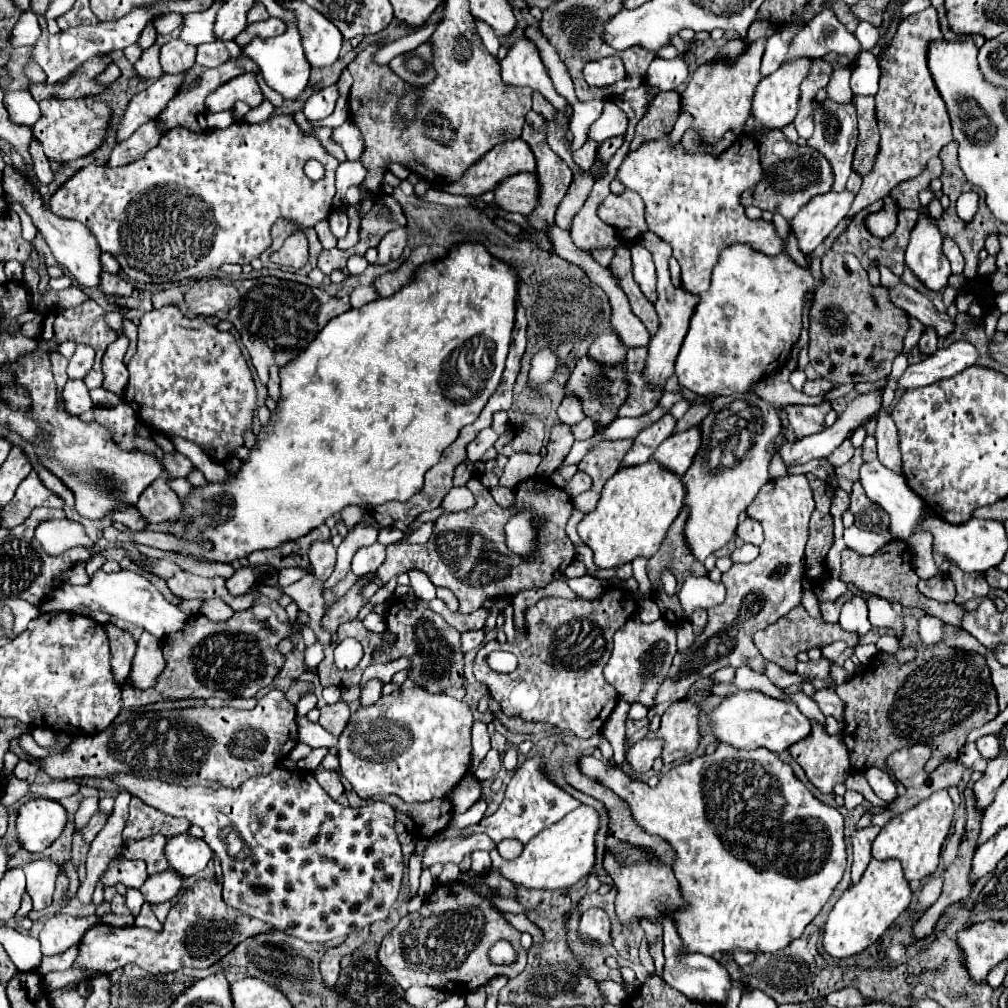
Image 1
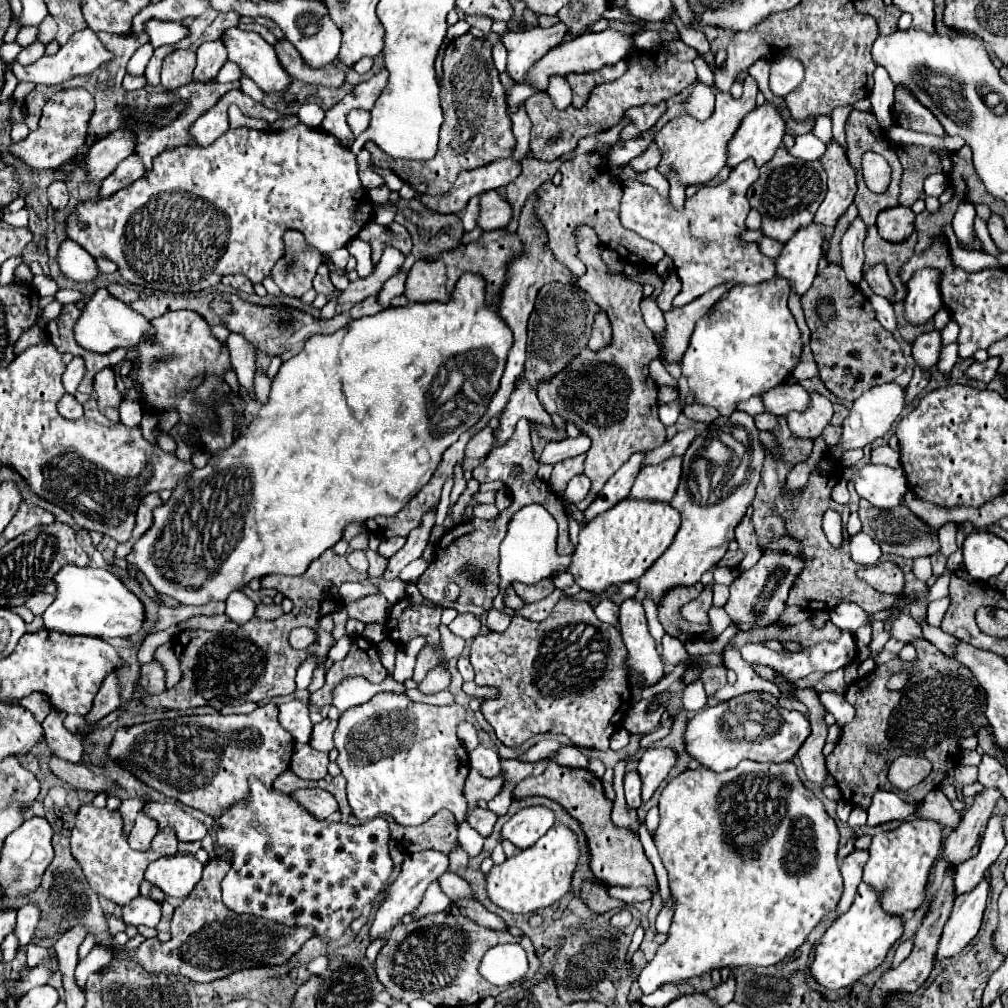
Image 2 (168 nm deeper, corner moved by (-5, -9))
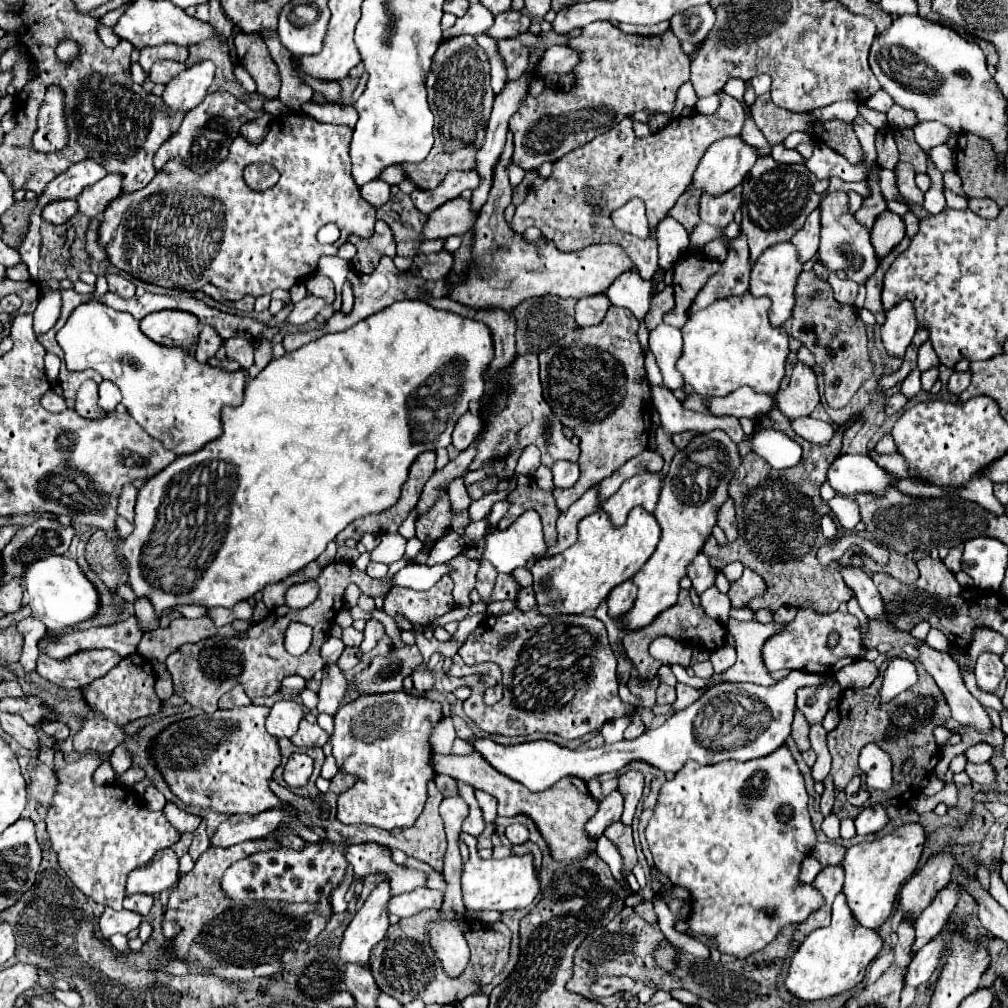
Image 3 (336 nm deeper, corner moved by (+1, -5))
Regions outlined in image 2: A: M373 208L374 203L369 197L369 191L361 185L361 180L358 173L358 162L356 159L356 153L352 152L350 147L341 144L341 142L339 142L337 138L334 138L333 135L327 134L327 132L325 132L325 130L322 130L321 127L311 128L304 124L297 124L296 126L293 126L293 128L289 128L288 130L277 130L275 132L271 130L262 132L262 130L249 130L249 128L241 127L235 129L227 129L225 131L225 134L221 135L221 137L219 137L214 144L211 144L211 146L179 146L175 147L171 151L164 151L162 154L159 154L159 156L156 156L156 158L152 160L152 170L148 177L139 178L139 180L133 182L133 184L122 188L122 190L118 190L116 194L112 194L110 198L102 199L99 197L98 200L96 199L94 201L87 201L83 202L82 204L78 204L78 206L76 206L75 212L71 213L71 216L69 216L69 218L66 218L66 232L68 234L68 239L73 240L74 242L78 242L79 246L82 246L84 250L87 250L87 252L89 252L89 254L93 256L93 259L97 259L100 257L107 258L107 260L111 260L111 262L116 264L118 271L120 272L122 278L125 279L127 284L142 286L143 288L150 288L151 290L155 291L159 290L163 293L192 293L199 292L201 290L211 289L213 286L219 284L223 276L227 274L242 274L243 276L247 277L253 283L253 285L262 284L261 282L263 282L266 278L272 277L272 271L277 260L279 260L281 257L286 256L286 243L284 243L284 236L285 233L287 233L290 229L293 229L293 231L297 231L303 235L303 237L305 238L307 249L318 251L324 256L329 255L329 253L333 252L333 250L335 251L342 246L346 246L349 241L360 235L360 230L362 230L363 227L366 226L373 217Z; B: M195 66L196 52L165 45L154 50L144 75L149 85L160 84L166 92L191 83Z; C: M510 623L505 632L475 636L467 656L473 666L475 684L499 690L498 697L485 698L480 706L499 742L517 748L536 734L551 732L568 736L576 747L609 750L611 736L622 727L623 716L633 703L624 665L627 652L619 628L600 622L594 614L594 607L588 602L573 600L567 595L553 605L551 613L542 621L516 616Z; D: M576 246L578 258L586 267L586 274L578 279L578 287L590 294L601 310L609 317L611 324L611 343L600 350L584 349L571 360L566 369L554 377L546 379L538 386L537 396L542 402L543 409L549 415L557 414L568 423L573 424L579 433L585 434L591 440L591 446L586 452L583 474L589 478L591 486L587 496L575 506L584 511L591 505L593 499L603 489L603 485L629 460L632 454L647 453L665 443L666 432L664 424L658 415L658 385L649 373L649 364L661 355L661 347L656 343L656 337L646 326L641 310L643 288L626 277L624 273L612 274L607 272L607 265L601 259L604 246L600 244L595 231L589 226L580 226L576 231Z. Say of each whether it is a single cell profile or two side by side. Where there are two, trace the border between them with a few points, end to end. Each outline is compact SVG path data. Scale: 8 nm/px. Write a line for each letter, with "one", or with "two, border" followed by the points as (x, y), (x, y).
A: one
B: two, border (175, 51), (170, 53), (161, 64), (159, 73), (160, 83)
C: one
D: one

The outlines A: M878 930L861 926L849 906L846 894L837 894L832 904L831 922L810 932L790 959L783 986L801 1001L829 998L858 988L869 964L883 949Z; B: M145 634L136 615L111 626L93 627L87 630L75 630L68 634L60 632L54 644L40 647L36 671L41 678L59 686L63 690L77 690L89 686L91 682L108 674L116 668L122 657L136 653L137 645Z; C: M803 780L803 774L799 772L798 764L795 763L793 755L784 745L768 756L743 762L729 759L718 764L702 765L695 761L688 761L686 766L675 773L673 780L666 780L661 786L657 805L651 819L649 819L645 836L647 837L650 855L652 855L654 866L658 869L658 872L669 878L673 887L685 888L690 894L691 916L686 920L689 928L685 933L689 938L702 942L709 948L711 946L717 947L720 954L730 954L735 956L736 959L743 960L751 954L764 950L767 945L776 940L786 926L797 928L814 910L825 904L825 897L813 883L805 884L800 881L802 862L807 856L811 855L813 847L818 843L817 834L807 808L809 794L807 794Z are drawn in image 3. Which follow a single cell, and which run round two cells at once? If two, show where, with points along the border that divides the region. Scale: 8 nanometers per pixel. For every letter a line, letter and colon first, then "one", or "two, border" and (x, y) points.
A: one
B: two, border (40, 651), (60, 659), (77, 649), (108, 648), (122, 656)
C: one

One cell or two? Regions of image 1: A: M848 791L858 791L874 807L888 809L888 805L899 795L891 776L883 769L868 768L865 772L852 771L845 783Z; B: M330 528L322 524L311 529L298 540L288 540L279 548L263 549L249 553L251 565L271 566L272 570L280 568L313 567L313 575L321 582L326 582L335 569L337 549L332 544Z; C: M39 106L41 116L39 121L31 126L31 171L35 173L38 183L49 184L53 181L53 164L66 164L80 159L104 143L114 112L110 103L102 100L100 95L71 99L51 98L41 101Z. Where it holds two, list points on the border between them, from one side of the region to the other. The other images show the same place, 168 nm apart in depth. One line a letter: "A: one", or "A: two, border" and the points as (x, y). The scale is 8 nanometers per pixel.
A: two, border (863, 772), (870, 788), (880, 798), (889, 803)
B: two, border (329, 540), (317, 539), (307, 548), (306, 555), (311, 564)
C: two, border (33, 138), (41, 145), (43, 153), (53, 163)

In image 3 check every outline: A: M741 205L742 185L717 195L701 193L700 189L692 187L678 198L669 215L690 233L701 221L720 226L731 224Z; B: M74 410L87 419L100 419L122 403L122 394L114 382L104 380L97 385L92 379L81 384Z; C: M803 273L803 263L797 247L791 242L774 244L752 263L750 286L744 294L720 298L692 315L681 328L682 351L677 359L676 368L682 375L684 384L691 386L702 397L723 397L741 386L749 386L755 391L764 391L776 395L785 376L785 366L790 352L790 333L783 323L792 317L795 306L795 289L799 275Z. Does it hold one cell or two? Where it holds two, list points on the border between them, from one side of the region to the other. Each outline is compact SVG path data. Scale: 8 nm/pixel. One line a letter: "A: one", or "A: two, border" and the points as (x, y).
A: two, border (702, 193), (696, 199), (697, 216), (702, 220)
B: two, border (98, 385), (97, 403), (106, 412)
C: two, border (748, 288), (755, 296), (765, 295), (769, 299), (768, 318), (773, 324), (782, 325)

